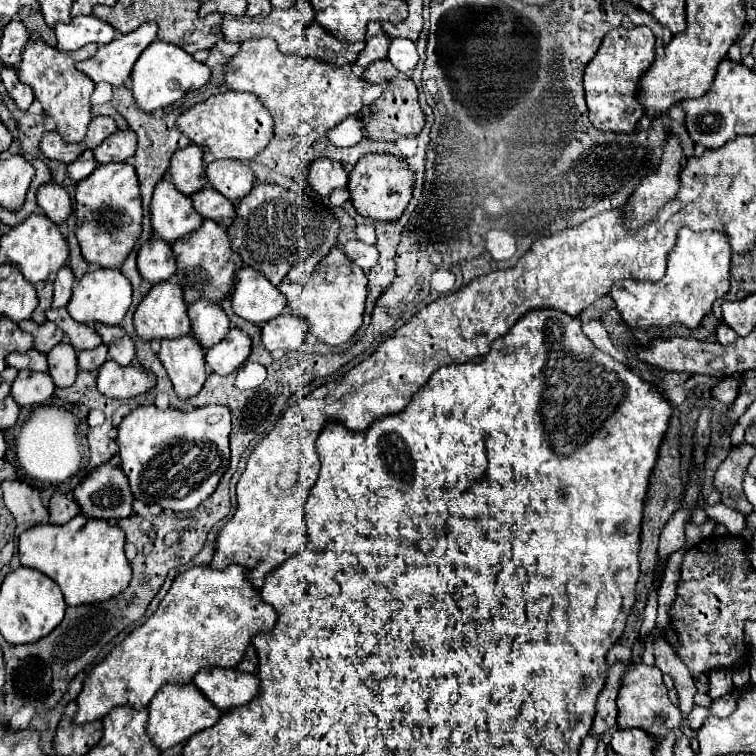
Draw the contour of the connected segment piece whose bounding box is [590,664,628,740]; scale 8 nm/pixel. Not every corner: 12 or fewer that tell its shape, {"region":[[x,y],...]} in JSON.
{"region":[[612,664],[596,702],[590,736],[602,740],[616,726],[616,692],[628,666]]}

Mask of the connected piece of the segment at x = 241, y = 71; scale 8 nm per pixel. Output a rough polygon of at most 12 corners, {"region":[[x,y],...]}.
{"region":[[242,42],[224,78],[256,94],[274,134],[303,138],[358,114],[380,88],[352,66]]}

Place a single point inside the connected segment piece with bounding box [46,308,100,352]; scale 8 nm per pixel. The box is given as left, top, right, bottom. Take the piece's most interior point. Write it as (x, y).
(81, 336)

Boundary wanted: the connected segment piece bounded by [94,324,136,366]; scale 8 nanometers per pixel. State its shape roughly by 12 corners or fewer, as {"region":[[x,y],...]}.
{"region":[[120,326],[94,330],[108,346],[108,358],[120,366],[132,364],[136,348]]}

